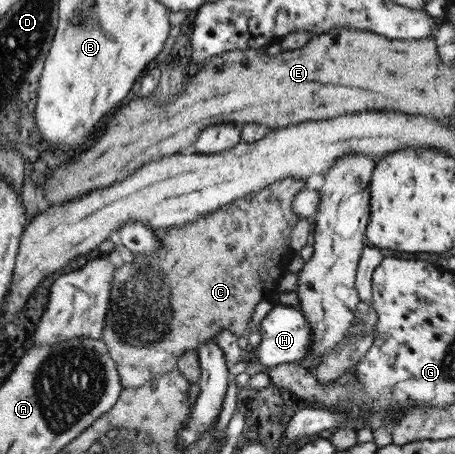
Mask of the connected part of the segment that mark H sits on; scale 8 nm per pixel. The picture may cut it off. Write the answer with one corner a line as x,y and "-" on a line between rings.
272,303
271,309
259,322
259,325
260,344
257,348
257,357
265,366
264,372
282,363
298,361
308,354
309,346
313,341
313,334
311,328
307,325
306,317
298,306

